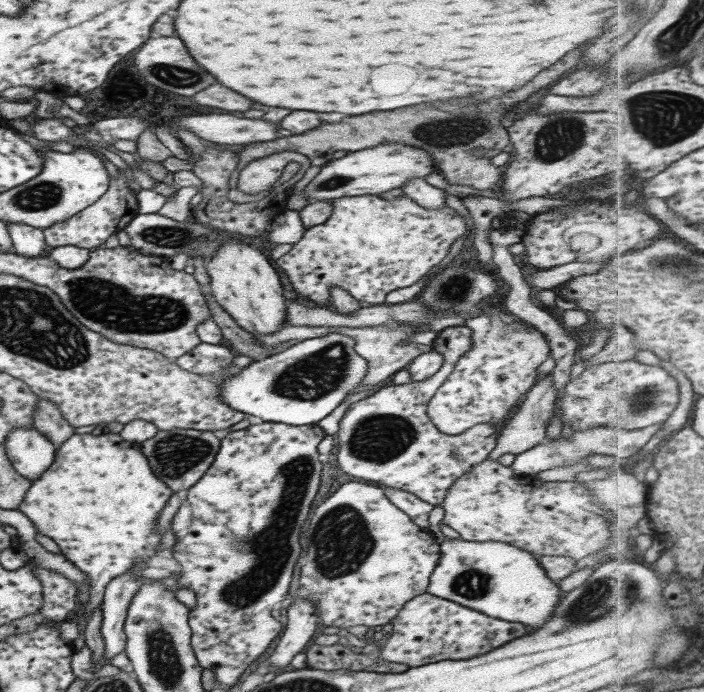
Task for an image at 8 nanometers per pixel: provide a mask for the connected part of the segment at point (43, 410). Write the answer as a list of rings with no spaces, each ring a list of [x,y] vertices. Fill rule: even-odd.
[[[37,397],[37,404],[33,409],[32,426],[53,444],[61,444],[74,433],[74,427],[61,416],[57,405],[39,397]]]

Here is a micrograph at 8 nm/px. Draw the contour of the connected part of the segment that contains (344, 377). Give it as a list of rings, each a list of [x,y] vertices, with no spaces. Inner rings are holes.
[[[339,331],[317,333],[313,338],[297,341],[277,354],[253,361],[237,374],[221,379],[218,396],[229,409],[257,416],[262,422],[278,422],[291,426],[316,425],[343,402],[343,398],[359,385],[358,382],[365,374],[365,370],[351,370],[354,344],[353,337]]]

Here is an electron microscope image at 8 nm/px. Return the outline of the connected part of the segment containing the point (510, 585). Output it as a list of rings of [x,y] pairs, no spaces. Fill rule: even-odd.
[[[447,539],[438,545],[439,560],[434,566],[426,588],[427,594],[437,598],[444,598],[449,602],[463,606],[470,610],[483,612],[485,616],[504,622],[521,622],[527,626],[541,626],[545,622],[545,616],[555,610],[557,602],[563,594],[558,585],[547,578],[545,571],[538,565],[538,560],[532,554],[505,544],[504,542],[469,542],[461,539]]]

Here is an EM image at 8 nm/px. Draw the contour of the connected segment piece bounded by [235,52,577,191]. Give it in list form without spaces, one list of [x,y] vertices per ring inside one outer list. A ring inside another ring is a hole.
[[[565,54],[557,64],[551,64],[547,70],[541,70],[531,82],[525,82],[525,86],[505,92],[503,96],[485,100],[485,102],[471,102],[467,98],[459,100],[447,100],[447,102],[429,102],[429,104],[417,104],[409,106],[405,110],[389,110],[389,112],[373,112],[373,114],[363,114],[363,116],[345,116],[337,124],[323,124],[317,126],[305,134],[299,136],[287,136],[287,138],[277,138],[277,140],[261,143],[251,143],[243,146],[237,154],[237,164],[235,172],[242,170],[249,162],[281,153],[284,151],[299,152],[309,161],[314,158],[323,157],[329,150],[363,150],[377,146],[381,142],[401,142],[407,146],[415,146],[419,150],[425,150],[437,162],[433,162],[437,172],[444,176],[449,184],[458,184],[459,186],[468,186],[477,191],[496,190],[502,180],[502,173],[499,168],[491,164],[489,159],[501,153],[503,146],[509,143],[508,135],[500,125],[503,115],[510,110],[511,106],[517,102],[523,102],[527,96],[537,92],[539,88],[547,86],[549,82],[557,80],[565,70],[577,64],[575,54]],[[565,58],[565,62],[563,62]],[[472,150],[480,150],[481,158],[471,157],[469,153]]]

